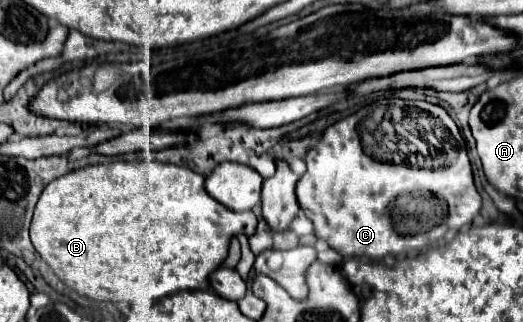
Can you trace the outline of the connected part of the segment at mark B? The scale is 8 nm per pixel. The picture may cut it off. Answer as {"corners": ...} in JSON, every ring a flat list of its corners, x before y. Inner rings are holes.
{"corners":[[113,161,89,165,51,181,33,213,31,243,51,271,83,297,97,303,155,303,181,289,209,289,207,277,227,257,229,239,237,233,252,236,257,224,253,211,235,213,209,197,205,177,187,167,159,161]]}

